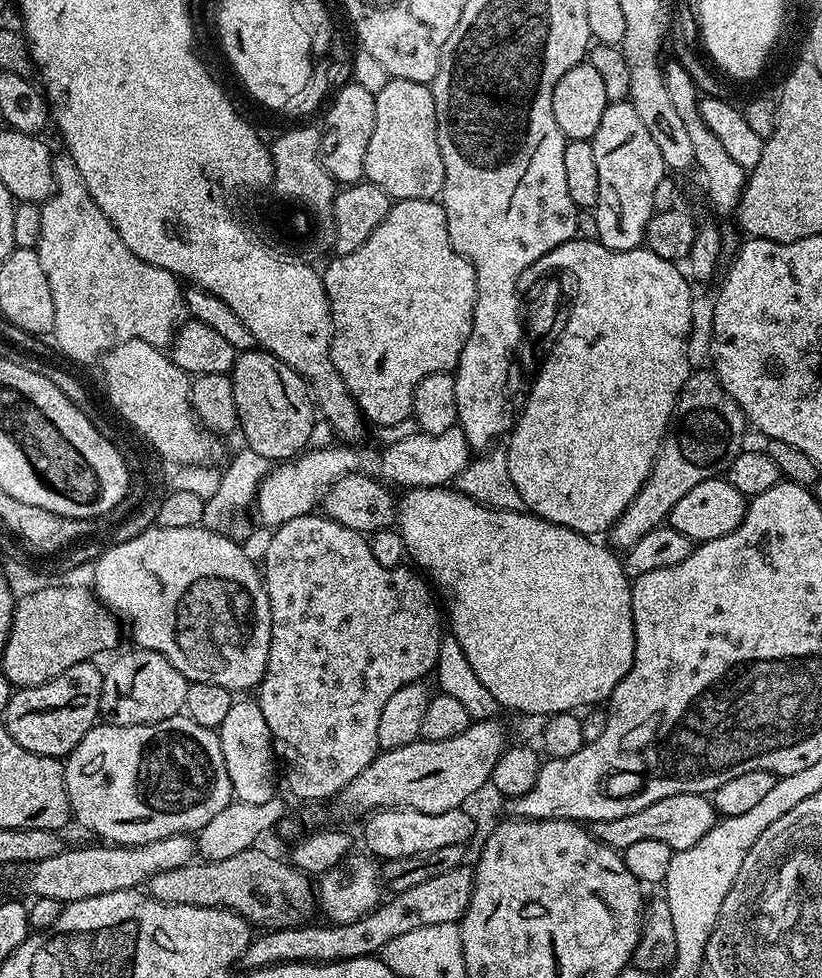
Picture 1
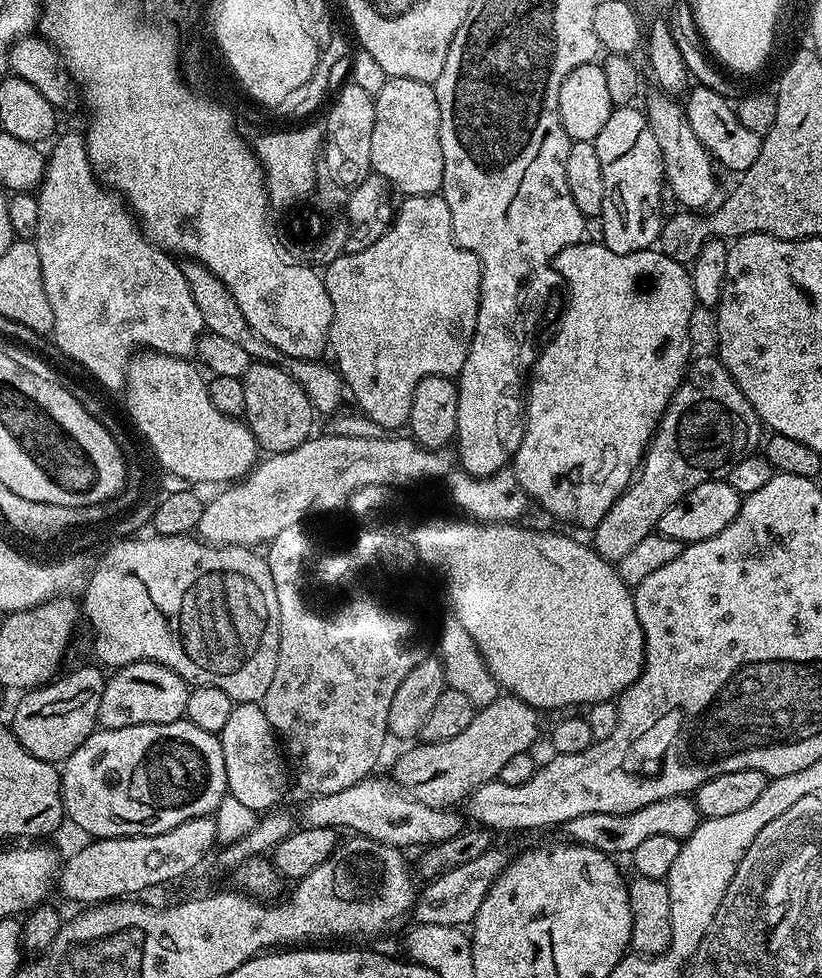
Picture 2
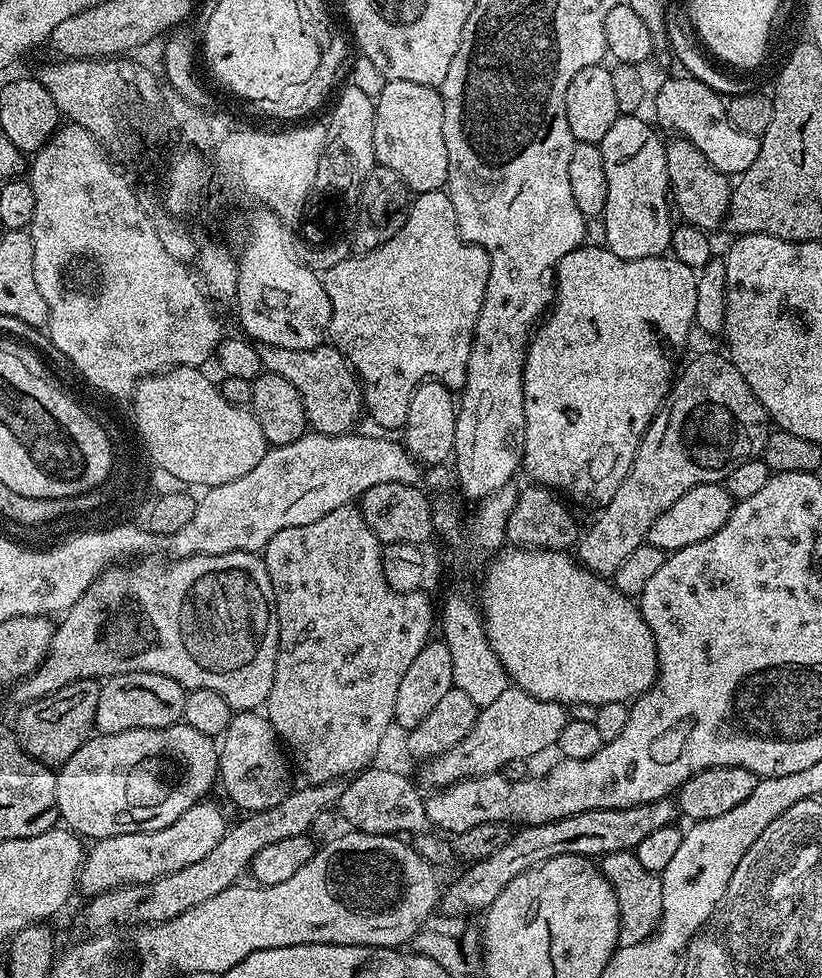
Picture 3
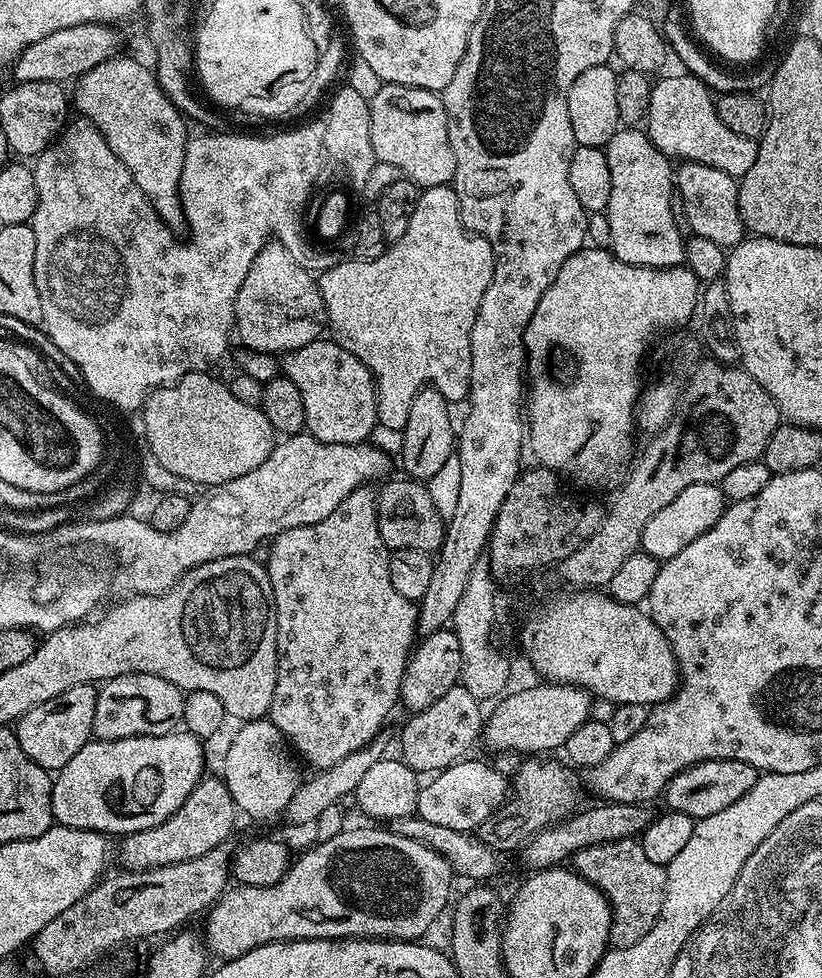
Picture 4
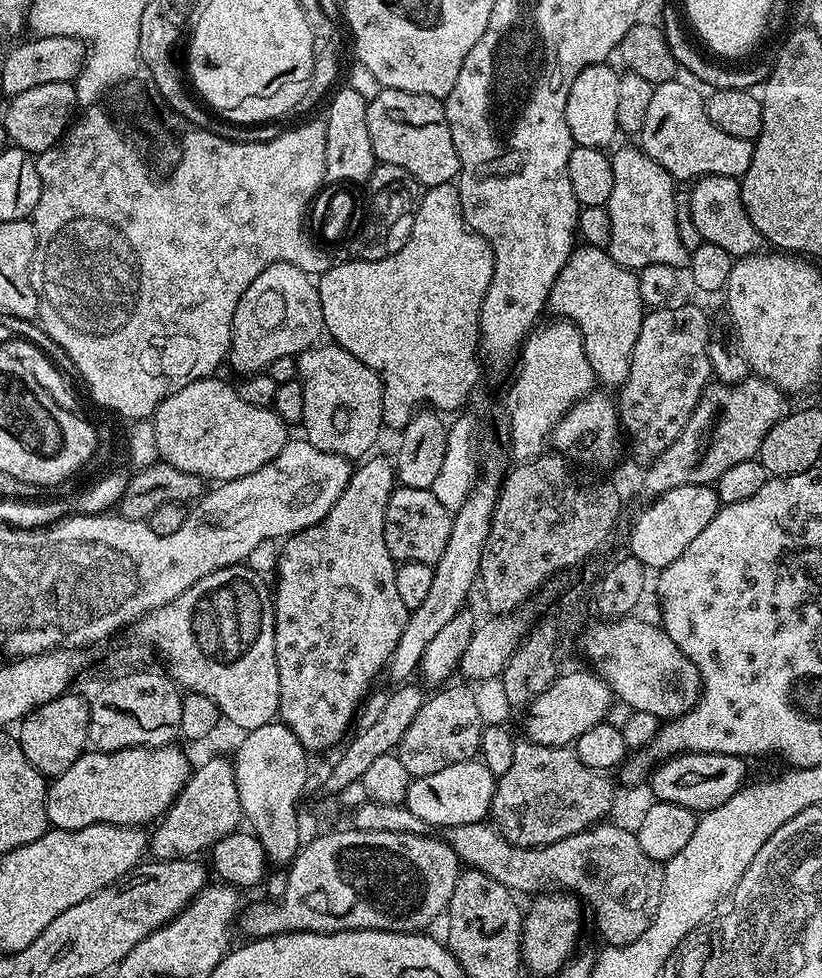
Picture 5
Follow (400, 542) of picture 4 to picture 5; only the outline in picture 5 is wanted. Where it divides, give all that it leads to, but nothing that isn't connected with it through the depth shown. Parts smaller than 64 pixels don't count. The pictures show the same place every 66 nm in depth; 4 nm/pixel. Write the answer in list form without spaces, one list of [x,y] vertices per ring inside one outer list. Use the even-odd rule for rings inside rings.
[[[397,486],[392,489],[388,505],[386,506],[386,550],[390,550],[393,560],[403,562],[409,560],[410,562],[422,562],[423,564],[436,565],[438,558],[442,558],[442,552],[446,550],[446,544],[450,542],[450,532],[452,530],[453,513],[446,510],[446,506],[442,506],[442,502],[438,502],[438,498],[434,498],[431,488],[406,488]]]

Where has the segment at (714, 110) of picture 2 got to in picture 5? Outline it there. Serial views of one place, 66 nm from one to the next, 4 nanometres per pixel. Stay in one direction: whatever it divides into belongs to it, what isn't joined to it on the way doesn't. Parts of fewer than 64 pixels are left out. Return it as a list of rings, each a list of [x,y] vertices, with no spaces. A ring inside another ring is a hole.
[[[683,79],[667,80],[653,87],[650,106],[646,109],[646,122],[638,134],[639,147],[658,166],[672,175],[673,181],[688,180],[695,182],[701,176],[735,176],[743,178],[750,170],[753,141],[734,138],[718,130],[708,117],[705,97],[700,97],[699,87],[691,88],[683,84]]]

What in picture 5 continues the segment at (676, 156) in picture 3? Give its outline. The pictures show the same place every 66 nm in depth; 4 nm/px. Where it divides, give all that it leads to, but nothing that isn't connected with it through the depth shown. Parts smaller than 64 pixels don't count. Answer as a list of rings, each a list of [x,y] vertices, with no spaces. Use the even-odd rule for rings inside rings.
[[[701,176],[691,188],[688,192],[691,217],[701,241],[721,246],[733,258],[750,256],[763,249],[766,241],[746,214],[741,198],[740,180],[737,177]]]

